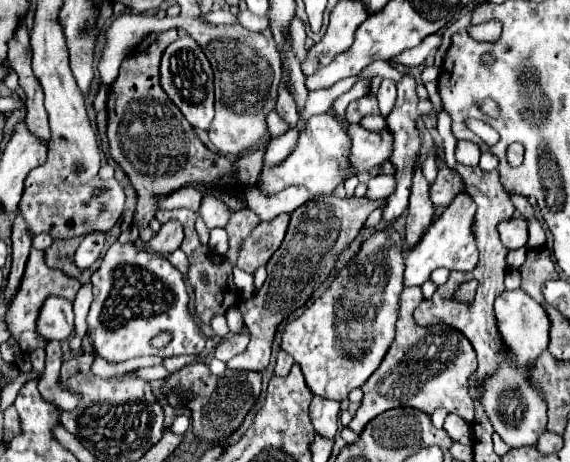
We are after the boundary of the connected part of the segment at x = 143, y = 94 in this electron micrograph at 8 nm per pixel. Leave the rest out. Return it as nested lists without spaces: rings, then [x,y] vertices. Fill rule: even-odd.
[[[176,28],[166,32],[152,32],[140,42],[134,52],[122,62],[118,78],[108,90],[108,140],[110,156],[126,172],[138,192],[134,224],[146,228],[156,214],[156,194],[168,196],[170,192],[186,186],[188,182],[214,182],[220,186],[230,184],[234,166],[230,158],[208,150],[194,128],[186,122],[182,112],[170,102],[158,82],[160,56],[170,42],[178,38]],[[114,104],[114,114],[112,114]]]

